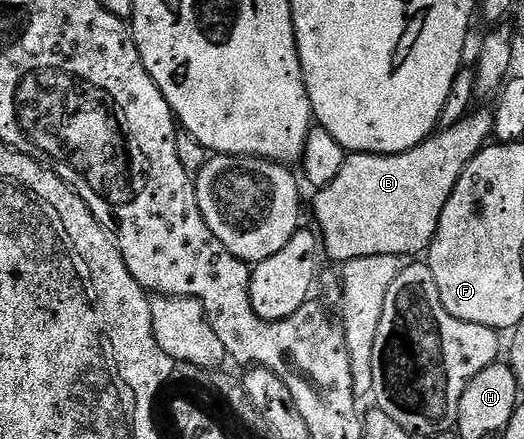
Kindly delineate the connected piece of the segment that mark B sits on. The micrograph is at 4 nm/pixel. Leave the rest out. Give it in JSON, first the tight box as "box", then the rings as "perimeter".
{"box":[313,108,493,263],"perimeter":[[[488,108],[470,112],[468,116],[462,118],[461,121],[455,123],[449,129],[442,128],[440,131],[434,132],[428,141],[424,141],[422,145],[416,145],[411,151],[406,153],[396,153],[395,155],[379,155],[378,153],[349,153],[346,156],[343,167],[339,171],[339,175],[335,175],[332,183],[327,183],[327,187],[316,190],[317,198],[313,201],[313,215],[317,219],[316,228],[319,230],[319,236],[323,246],[324,256],[330,257],[333,261],[344,263],[346,261],[354,261],[355,259],[367,259],[367,255],[395,255],[413,259],[416,253],[424,254],[428,250],[429,245],[433,242],[435,231],[439,227],[439,219],[443,215],[443,207],[447,207],[447,199],[451,199],[451,195],[455,191],[455,183],[459,183],[459,175],[463,175],[463,171],[467,167],[467,163],[471,163],[471,159],[475,159],[475,155],[480,149],[484,149],[490,138],[493,137],[493,114]]]}

